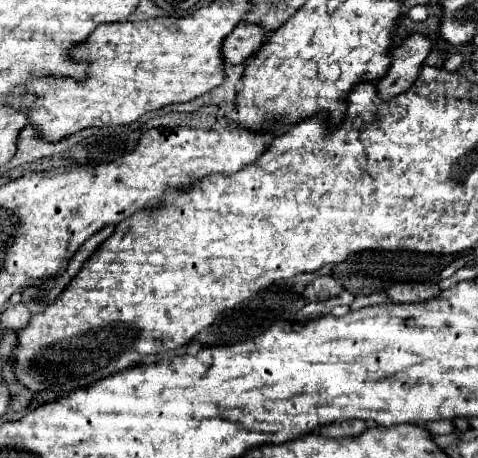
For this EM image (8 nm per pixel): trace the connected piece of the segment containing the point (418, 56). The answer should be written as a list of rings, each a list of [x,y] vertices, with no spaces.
[[[414,33],[404,45],[396,47],[396,55],[392,55],[392,69],[378,83],[380,95],[398,95],[400,91],[408,91],[408,87],[416,81],[430,49],[432,39],[426,33]]]

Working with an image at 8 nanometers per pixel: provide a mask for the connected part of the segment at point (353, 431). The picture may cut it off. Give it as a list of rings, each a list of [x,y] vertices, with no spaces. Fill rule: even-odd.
[[[352,419],[352,421],[342,421],[342,423],[328,423],[324,427],[318,427],[316,433],[326,435],[326,437],[348,437],[348,435],[358,435],[368,427],[366,421]]]

